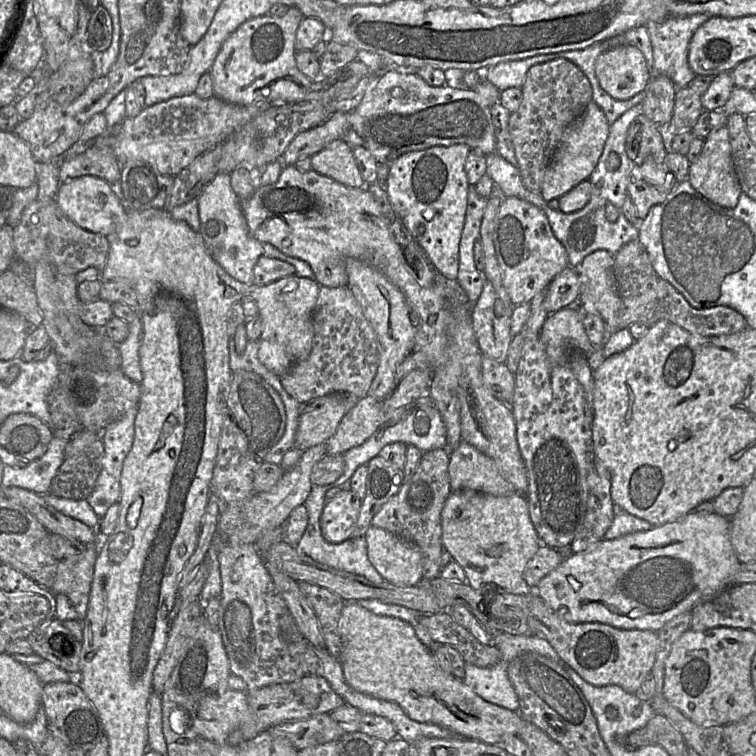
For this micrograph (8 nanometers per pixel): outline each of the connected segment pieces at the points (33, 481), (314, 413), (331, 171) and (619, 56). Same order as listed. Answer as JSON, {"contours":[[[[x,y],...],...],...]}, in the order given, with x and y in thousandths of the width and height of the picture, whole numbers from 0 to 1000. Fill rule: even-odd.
{"contours":[[[[70,577],[57,603],[30,619],[7,615],[3,642],[24,644],[50,655],[65,652],[69,635],[86,607],[90,582]]],[[[446,520],[398,534],[389,593],[402,597],[431,586],[474,529],[464,521]]],[[[454,184],[443,185],[411,208],[413,225],[462,247],[481,247],[467,196]]],[[[837,60],[802,66],[787,82],[794,114],[815,132],[831,132],[853,120],[861,103],[851,70]]]]}

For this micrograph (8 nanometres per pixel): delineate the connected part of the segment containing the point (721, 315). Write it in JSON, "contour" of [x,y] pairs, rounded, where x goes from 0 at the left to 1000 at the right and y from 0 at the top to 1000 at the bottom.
{"contour":[[[844,316],[824,324],[812,344],[812,368],[821,394],[817,437],[832,434],[840,426],[861,433],[872,425],[882,423],[914,442],[944,446],[972,442],[989,433],[985,421],[963,405],[934,409],[915,406],[899,386],[868,361],[853,327]]]}

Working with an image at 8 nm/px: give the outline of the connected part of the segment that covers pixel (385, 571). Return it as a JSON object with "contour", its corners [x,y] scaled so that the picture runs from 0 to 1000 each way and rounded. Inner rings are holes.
{"contour":[[[493,694],[483,705],[488,742],[505,765],[524,775],[550,775],[560,766],[558,730],[545,716]]]}

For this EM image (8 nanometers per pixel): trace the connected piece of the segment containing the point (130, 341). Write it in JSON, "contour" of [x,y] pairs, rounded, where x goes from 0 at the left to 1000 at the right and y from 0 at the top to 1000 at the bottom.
{"contour":[[[180,419],[171,429],[168,447],[157,455],[160,471],[160,489],[173,504],[185,508],[189,496],[185,484],[184,462],[188,452],[189,433],[185,419]]]}

